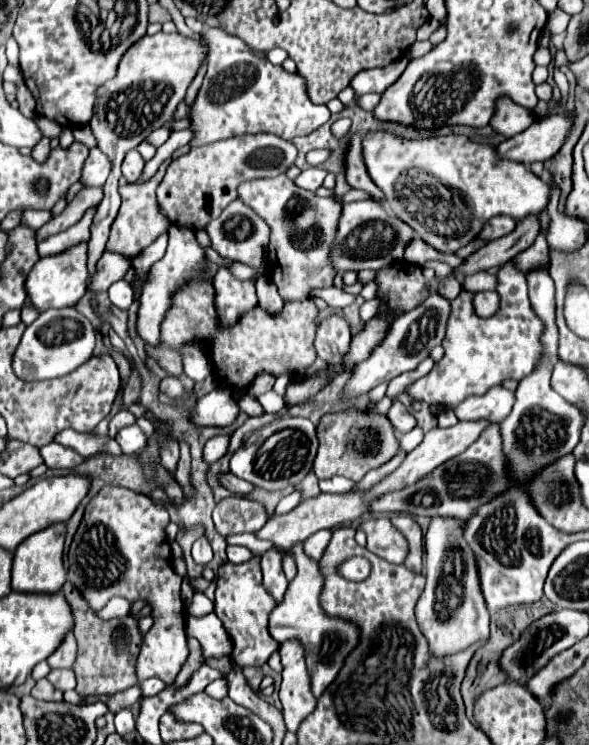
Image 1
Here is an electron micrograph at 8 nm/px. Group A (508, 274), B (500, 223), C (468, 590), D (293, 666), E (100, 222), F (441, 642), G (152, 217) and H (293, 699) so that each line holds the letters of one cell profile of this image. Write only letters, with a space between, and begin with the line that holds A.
A
B
C F
D H
E
G

